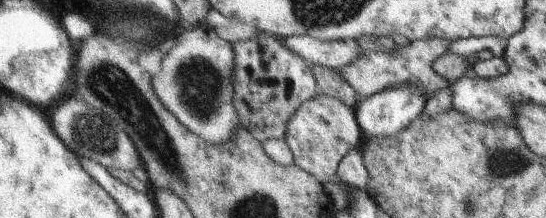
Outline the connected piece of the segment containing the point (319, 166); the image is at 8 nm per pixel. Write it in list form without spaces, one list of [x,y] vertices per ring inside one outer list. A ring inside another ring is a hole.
[[[319,93],[312,101],[304,101],[294,117],[288,119],[283,139],[292,151],[295,165],[313,174],[322,184],[337,181],[338,167],[348,151],[362,149],[363,132],[358,126],[355,113],[336,97]]]

